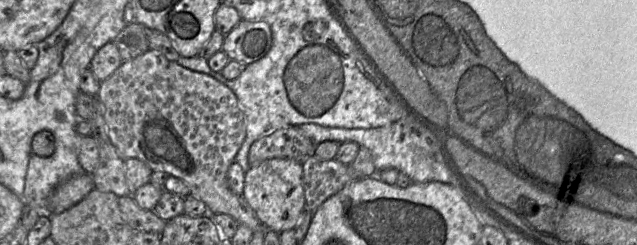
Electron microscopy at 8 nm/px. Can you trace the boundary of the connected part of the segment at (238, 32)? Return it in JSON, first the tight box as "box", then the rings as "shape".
{"box":[222,20,272,65],"shape":[[[241,20],[224,36],[222,51],[230,60],[248,65],[266,55],[272,44],[272,33],[264,21]]]}

